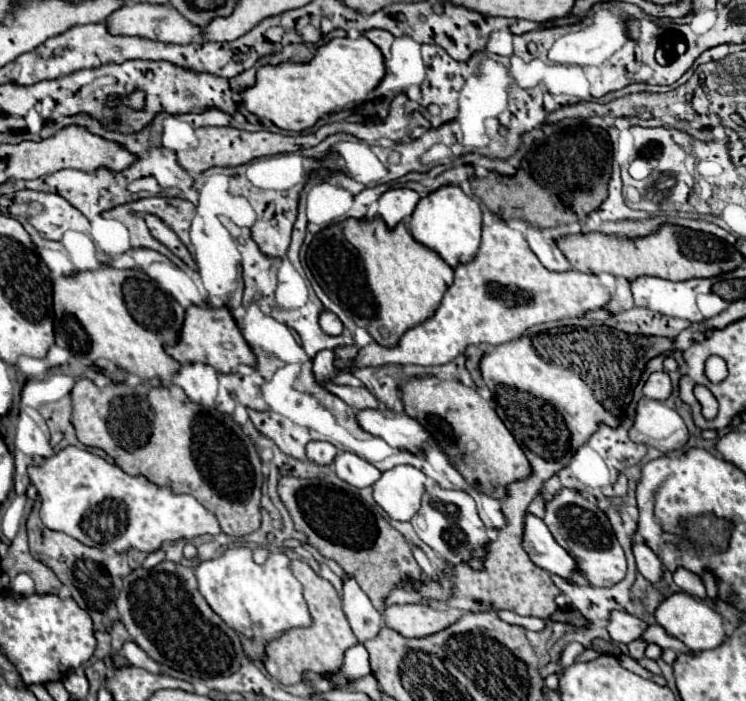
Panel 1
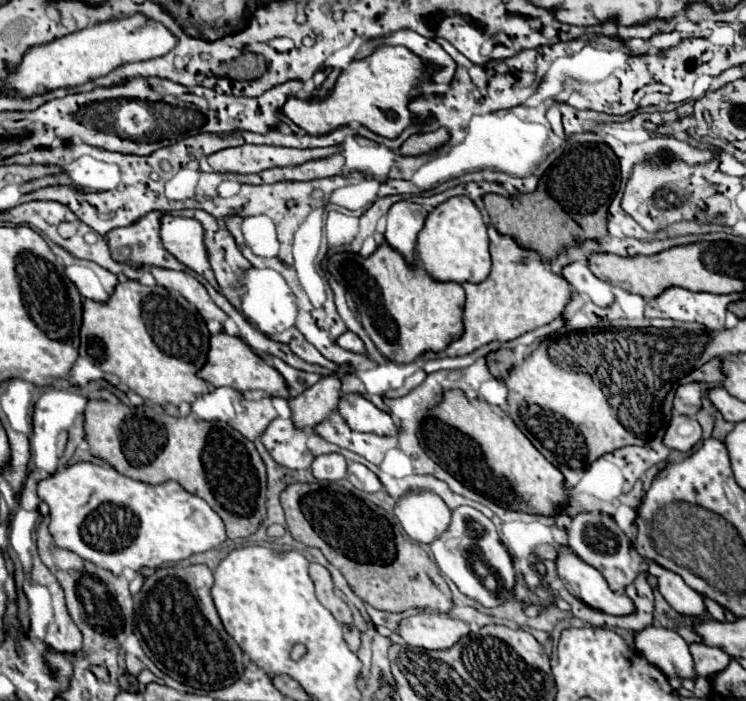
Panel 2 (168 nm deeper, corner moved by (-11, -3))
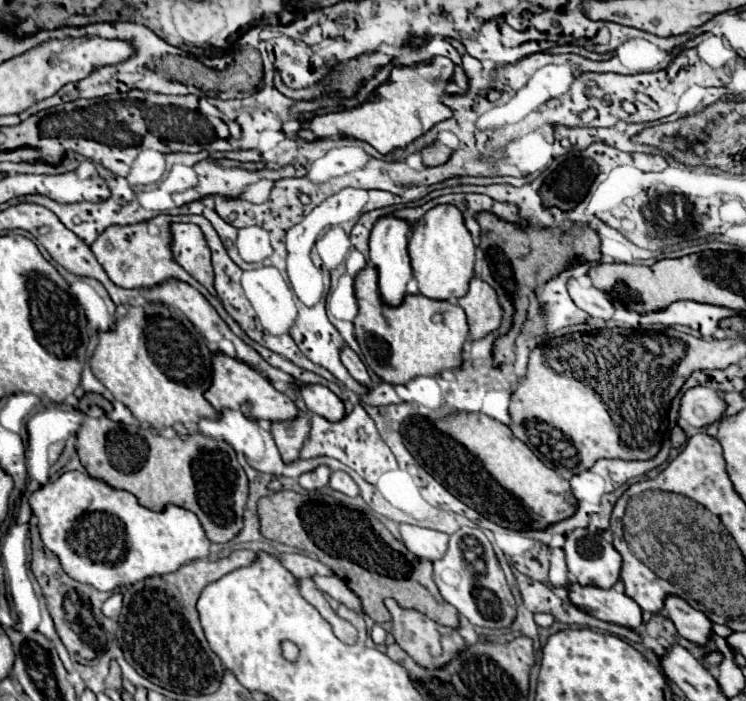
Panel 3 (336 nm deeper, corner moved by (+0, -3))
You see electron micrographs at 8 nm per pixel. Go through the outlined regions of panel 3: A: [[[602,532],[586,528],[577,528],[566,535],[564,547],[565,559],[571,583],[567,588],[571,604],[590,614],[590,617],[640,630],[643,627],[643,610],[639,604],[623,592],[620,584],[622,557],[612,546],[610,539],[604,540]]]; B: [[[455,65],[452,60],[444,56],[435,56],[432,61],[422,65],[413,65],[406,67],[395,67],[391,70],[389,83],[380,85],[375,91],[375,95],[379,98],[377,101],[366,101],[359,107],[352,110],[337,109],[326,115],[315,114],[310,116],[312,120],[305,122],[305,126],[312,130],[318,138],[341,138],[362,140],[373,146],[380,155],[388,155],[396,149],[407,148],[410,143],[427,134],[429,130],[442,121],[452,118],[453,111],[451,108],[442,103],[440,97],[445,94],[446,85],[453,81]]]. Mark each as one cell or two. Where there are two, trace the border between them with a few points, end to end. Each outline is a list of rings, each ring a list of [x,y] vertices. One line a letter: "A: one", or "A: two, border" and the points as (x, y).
A: two, border (571, 581), (581, 585), (594, 585), (602, 588), (618, 585)
B: one

